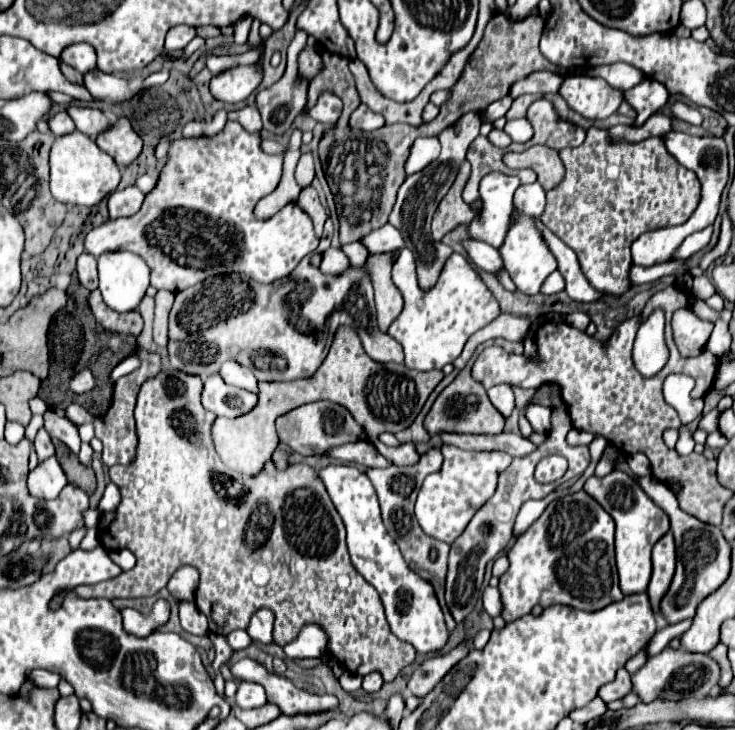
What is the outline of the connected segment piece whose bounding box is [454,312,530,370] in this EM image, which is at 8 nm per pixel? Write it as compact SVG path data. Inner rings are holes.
M502 312L502 314L500 314L498 318L494 318L488 326L480 328L478 332L474 332L474 334L468 338L468 342L464 344L462 354L454 360L454 368L462 370L480 342L486 342L486 340L490 340L490 338L500 338L500 336L504 336L506 340L522 340L522 336L524 336L524 332L528 330L528 326L530 326L530 320L528 320L528 318L520 318L520 316L512 316L512 314Z

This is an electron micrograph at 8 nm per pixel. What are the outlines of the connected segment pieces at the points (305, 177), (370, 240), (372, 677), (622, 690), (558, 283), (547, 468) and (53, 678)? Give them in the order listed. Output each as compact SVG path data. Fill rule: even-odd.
M312 153L302 154L296 172L294 172L297 183L303 188L309 186L315 178L315 166Z
M384 224L382 228L378 230L372 230L372 234L364 236L360 240L362 246L366 246L368 254L376 254L376 252L392 252L392 250L400 250L404 248L404 240L402 240L402 234L390 226L390 224Z
M372 672L372 674L368 674L368 676L364 676L364 682L362 682L362 688L368 692L368 694L374 694L374 692L378 692L380 690L380 686L382 686L382 676L378 676L376 672Z
M620 668L616 672L616 678L608 684L604 684L600 690L598 690L598 698L606 700L606 702L612 702L612 700L618 700L618 698L624 698L626 694L630 692L630 674Z
M556 270L556 272L552 272L552 274L544 280L544 284L542 284L542 294L556 294L558 290L564 290L564 278L562 278L562 274Z
M558 454L546 456L536 466L536 480L544 482L544 484L554 482L554 480L558 480L558 478L564 476L566 468L568 468L568 462L566 462L564 456L558 456Z
M32 670L30 680L40 688L56 688L60 682L60 676L54 672L46 672L46 670Z

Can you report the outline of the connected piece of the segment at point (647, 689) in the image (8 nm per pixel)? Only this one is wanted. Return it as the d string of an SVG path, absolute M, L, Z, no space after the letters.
M664 648L658 656L646 660L646 664L632 674L632 692L640 698L640 702L654 702L658 698L678 702L684 698L706 698L710 692L718 688L718 664L710 660L706 654L690 654L682 652L682 648L672 650Z

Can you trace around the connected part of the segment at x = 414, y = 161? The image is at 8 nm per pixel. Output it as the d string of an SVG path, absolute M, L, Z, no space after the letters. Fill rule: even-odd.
M421 137L416 139L416 144L410 150L410 158L406 162L406 174L414 174L426 164L434 162L440 155L440 142L437 137Z

